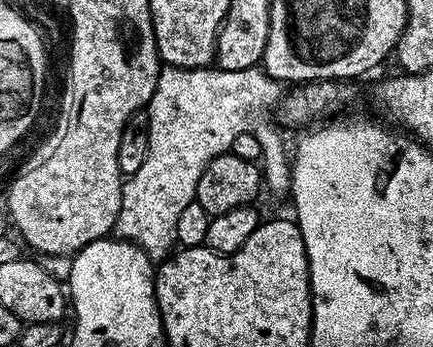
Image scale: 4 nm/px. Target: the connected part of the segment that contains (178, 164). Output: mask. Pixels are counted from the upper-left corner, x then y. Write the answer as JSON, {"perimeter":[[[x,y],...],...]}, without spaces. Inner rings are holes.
{"perimeter":[[[162,65],[160,70],[159,80],[156,81],[155,92],[152,93],[151,100],[146,106],[145,113],[148,120],[148,150],[141,168],[131,176],[126,177],[121,183],[121,203],[119,204],[119,216],[117,217],[117,224],[115,227],[116,237],[126,241],[133,242],[143,252],[147,252],[150,258],[154,260],[161,260],[166,257],[174,249],[177,237],[175,236],[175,227],[179,225],[179,215],[182,214],[183,208],[187,208],[187,204],[191,204],[197,197],[197,185],[199,179],[203,176],[203,171],[207,168],[207,164],[219,154],[228,153],[234,144],[235,136],[243,134],[251,134],[255,136],[256,140],[261,144],[260,167],[262,169],[262,183],[266,193],[275,200],[281,200],[288,197],[290,193],[289,172],[291,164],[289,161],[289,150],[286,146],[285,140],[280,130],[275,126],[271,120],[271,114],[280,105],[281,99],[284,97],[285,90],[282,83],[277,82],[273,77],[264,71],[258,65],[251,68],[240,69],[238,71],[222,70],[217,66],[208,66],[203,69],[181,69],[174,66]]]}

